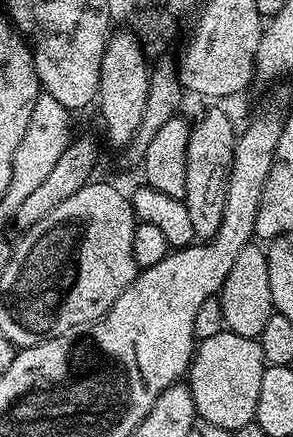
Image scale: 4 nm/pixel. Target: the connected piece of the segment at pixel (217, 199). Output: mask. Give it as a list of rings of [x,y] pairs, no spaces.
[[[208,109],[196,122],[191,122],[186,147],[186,195],[182,200],[186,211],[190,211],[194,235],[201,242],[209,241],[218,227],[222,227],[222,211],[226,211],[226,187],[230,184],[237,136],[237,126],[232,126],[231,119],[220,109]]]

